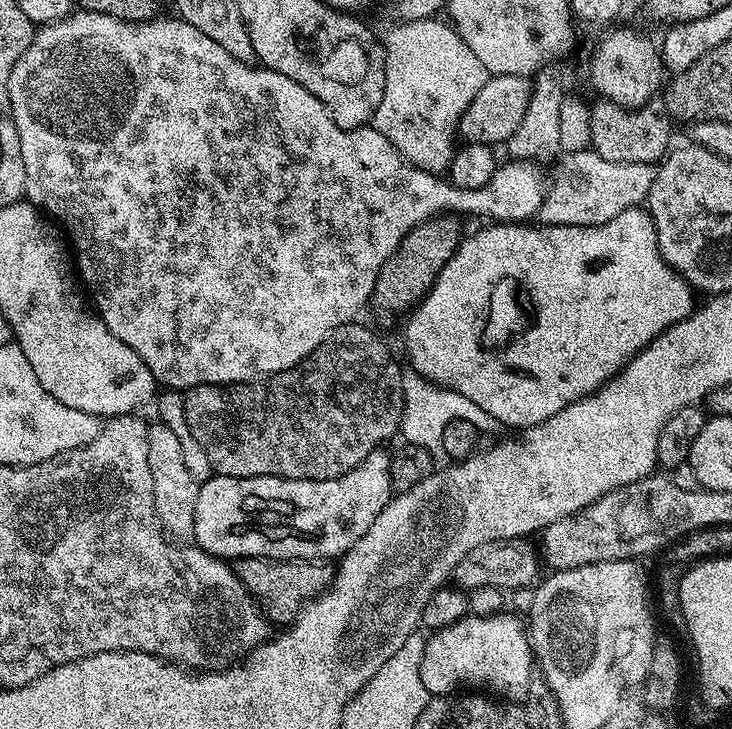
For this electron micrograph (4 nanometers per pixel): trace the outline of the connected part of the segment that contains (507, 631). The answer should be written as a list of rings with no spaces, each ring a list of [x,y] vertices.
[[[469,614],[450,626],[435,629],[427,637],[420,673],[429,697],[446,696],[464,689],[487,690],[508,702],[522,702],[527,698],[534,679],[532,643],[528,641],[525,625],[521,621],[519,624],[515,615],[506,615]]]

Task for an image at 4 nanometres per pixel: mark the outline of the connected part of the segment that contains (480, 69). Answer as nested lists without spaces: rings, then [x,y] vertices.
[[[429,18],[418,22],[406,22],[405,24],[393,23],[391,25],[392,29],[386,34],[383,33],[382,43],[384,45],[384,61],[386,62],[386,82],[382,90],[382,102],[378,102],[378,110],[373,114],[370,121],[371,127],[379,130],[415,168],[421,168],[427,172],[435,172],[437,174],[444,174],[449,171],[452,158],[458,149],[456,140],[458,141],[460,119],[462,119],[464,112],[470,106],[470,102],[474,102],[474,94],[478,94],[478,90],[482,90],[482,86],[486,86],[490,75],[486,70],[486,66],[482,66],[482,62],[478,62],[478,58],[474,58],[474,50],[470,50],[470,46],[466,46],[466,42],[462,42],[462,38],[451,23],[441,20],[440,18]]]

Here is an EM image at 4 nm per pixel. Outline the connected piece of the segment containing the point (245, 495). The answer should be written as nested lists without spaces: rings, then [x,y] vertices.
[[[377,450],[356,468],[328,481],[284,480],[276,476],[224,477],[211,475],[200,484],[198,502],[194,506],[195,547],[217,558],[262,556],[265,560],[315,560],[328,562],[349,552],[374,526],[374,518],[382,514],[394,493],[390,478],[391,455]]]

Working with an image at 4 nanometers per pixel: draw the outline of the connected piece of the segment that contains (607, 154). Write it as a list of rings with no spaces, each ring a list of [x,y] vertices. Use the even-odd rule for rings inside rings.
[[[603,98],[591,105],[590,145],[591,151],[597,152],[606,162],[642,162],[656,164],[663,161],[669,151],[672,140],[674,121],[668,114],[668,107],[663,99],[653,98],[637,108],[623,108]]]

